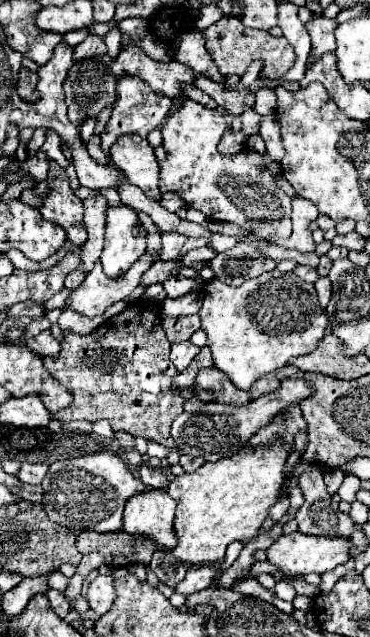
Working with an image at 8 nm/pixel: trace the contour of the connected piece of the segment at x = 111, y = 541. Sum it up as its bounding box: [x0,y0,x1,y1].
[65,530,157,600]

